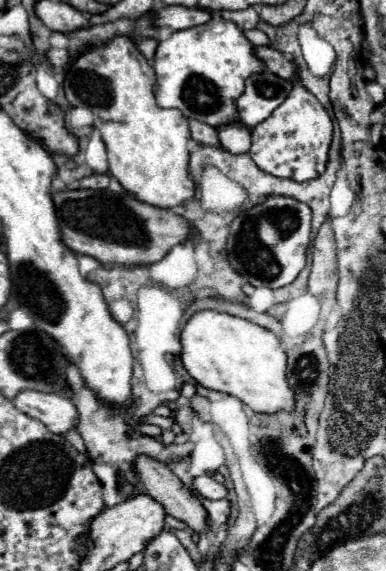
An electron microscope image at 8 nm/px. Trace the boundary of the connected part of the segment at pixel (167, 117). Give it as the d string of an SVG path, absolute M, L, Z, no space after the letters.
M116 36L106 46L92 48L90 52L82 54L72 66L68 66L64 92L72 106L86 106L94 112L94 128L100 130L102 140L108 148L110 174L122 184L128 194L156 208L176 208L194 198L196 184L188 172L188 120L182 116L180 110L162 110L156 104L156 74L152 72L150 62L138 52L136 44L130 38Z

